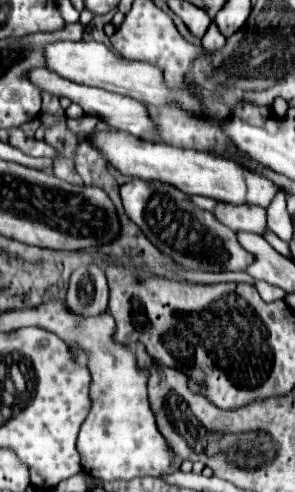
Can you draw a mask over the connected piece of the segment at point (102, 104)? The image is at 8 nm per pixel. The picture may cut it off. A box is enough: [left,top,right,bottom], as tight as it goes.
[31,68,159,142]

